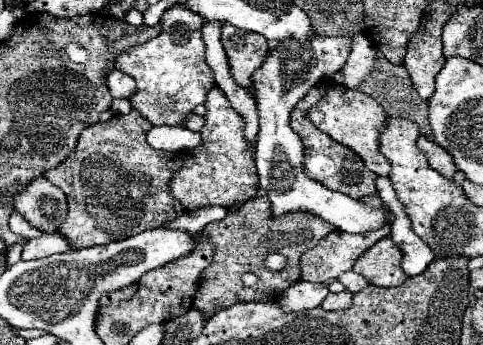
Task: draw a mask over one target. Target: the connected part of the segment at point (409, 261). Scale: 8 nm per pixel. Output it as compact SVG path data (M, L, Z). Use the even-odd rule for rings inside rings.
M378 177L376 181L376 189L378 195L382 197L384 205L388 207L388 211L392 213L392 241L400 247L402 251L402 269L406 275L420 275L426 271L426 267L434 261L434 253L430 251L430 247L414 233L412 223L404 211L404 205L398 201L396 191L390 183L388 177Z

